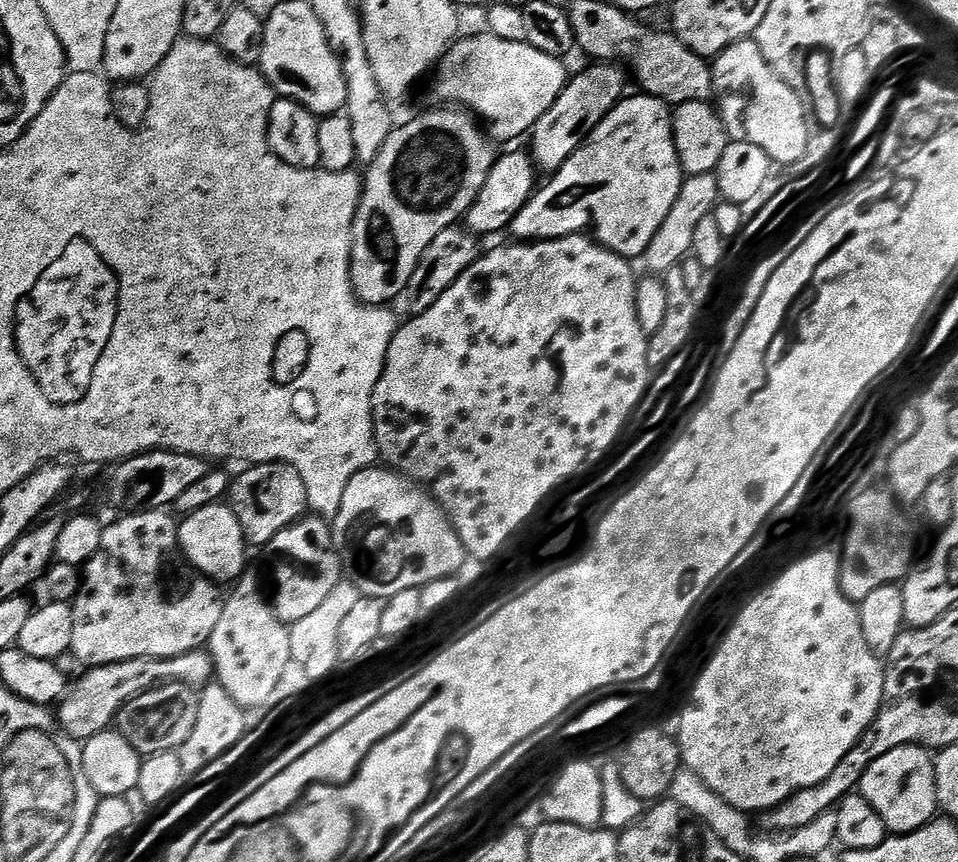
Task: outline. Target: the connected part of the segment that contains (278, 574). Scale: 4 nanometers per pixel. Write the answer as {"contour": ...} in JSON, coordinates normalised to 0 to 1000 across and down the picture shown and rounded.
{"contour":[[[329,596],[318,597],[315,603],[308,603],[303,610],[299,610],[278,632],[278,640],[284,644],[284,687],[282,682],[282,702],[289,718],[293,723],[304,726],[315,722],[326,709],[332,708],[340,694],[349,683],[357,677],[357,655],[351,631],[347,624],[347,615],[343,604],[337,599]]]}

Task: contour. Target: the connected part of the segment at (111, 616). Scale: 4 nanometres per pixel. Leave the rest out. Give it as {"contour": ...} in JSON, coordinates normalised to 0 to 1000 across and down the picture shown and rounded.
{"contour":[[[169,589],[138,592],[126,603],[112,609],[106,619],[104,636],[86,659],[84,683],[74,697],[77,729],[74,760],[80,761],[88,773],[103,773],[133,766],[176,766],[195,756],[212,753],[232,713],[235,693],[227,679],[216,671],[205,674],[189,691],[178,696],[171,688],[167,667],[171,664],[171,648],[185,635],[186,603],[178,593]]]}

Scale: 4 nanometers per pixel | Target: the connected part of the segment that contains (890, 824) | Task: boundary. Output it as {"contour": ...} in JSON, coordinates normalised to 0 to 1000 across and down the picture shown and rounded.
{"contour":[[[960,864],[935,867],[910,884],[898,904],[897,920],[916,941],[928,966],[944,969],[960,962],[976,950],[977,930],[976,883],[972,874]]]}

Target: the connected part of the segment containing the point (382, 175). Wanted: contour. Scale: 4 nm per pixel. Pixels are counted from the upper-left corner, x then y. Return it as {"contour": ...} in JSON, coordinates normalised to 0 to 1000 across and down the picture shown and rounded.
{"contour":[[[480,123],[455,124],[459,125],[453,126],[452,130],[443,130],[439,135],[424,140],[419,148],[418,145],[410,147],[409,154],[403,160],[403,165],[399,169],[399,174],[395,174],[395,179],[390,182],[388,189],[383,191],[384,205],[378,209],[378,222],[375,224],[372,238],[372,252],[367,259],[367,303],[365,304],[367,334],[372,338],[372,347],[377,353],[405,355],[410,352],[408,348],[416,349],[421,345],[424,327],[428,327],[428,318],[432,318],[432,309],[436,309],[441,295],[445,295],[445,285],[449,285],[449,281],[453,281],[453,276],[457,276],[457,271],[461,271],[461,267],[473,263],[477,258],[483,256],[487,252],[495,230],[499,230],[503,216],[507,216],[507,206],[518,187],[519,168],[515,166],[508,152],[502,147],[494,131]]]}

